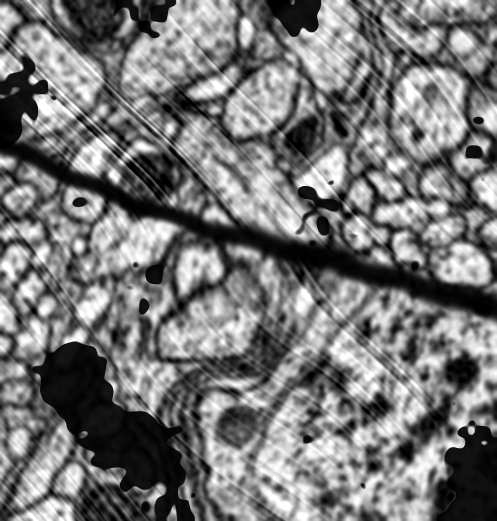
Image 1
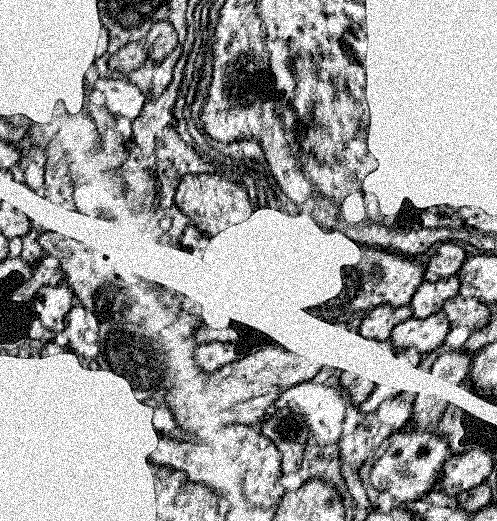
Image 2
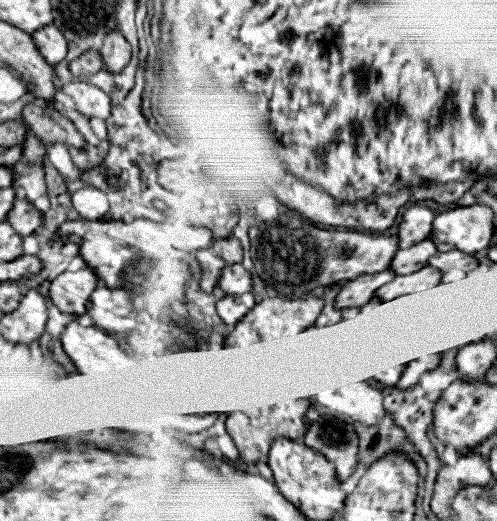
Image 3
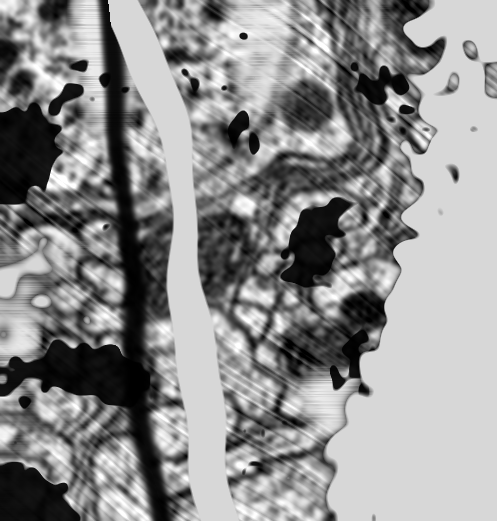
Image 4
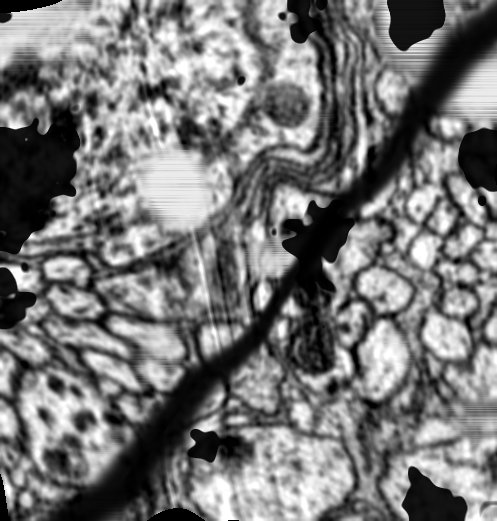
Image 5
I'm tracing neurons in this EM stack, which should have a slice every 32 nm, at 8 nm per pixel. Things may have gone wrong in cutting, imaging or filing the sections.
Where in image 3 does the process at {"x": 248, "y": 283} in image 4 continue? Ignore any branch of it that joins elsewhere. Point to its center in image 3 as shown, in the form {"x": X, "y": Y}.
{"x": 232, "y": 280}

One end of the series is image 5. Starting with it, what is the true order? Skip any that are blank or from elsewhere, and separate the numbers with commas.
5, 1, 3, 2, 4

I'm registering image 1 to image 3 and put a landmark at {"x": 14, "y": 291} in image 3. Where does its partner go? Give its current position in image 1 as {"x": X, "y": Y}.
{"x": 27, "y": 206}

